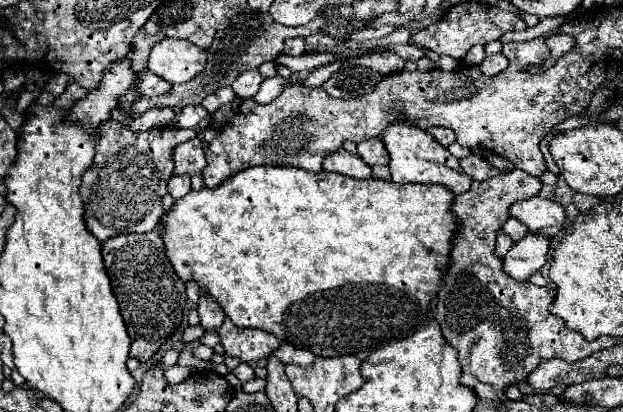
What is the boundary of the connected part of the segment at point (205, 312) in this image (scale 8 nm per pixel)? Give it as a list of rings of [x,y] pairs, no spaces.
[[[199,294],[199,316],[201,316],[201,326],[207,332],[219,328],[225,320],[225,312],[221,304],[215,302],[213,296],[207,296],[207,294]]]

